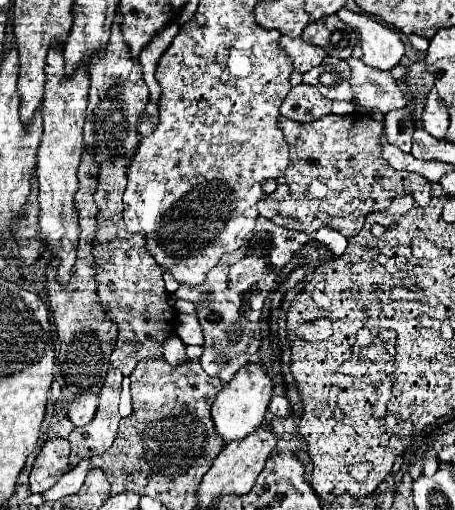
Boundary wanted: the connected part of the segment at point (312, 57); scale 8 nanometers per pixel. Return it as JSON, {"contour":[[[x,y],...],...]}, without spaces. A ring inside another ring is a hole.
{"contour":[[[282,37],[280,39],[280,47],[288,53],[288,57],[292,59],[294,63],[294,69],[298,71],[310,71],[312,67],[320,65],[322,59],[326,57],[326,51],[322,51],[322,47],[316,47],[316,45],[310,45],[306,43],[302,37]]]}

